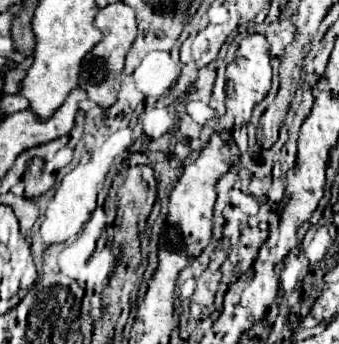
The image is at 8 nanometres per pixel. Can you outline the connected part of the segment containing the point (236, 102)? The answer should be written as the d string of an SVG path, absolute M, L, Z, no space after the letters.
M249 34L243 38L235 52L235 60L227 66L226 113L219 119L219 130L230 125L231 134L242 154L248 150L248 138L243 128L249 123L255 105L259 104L271 88L271 64L269 64L269 42L263 34Z

